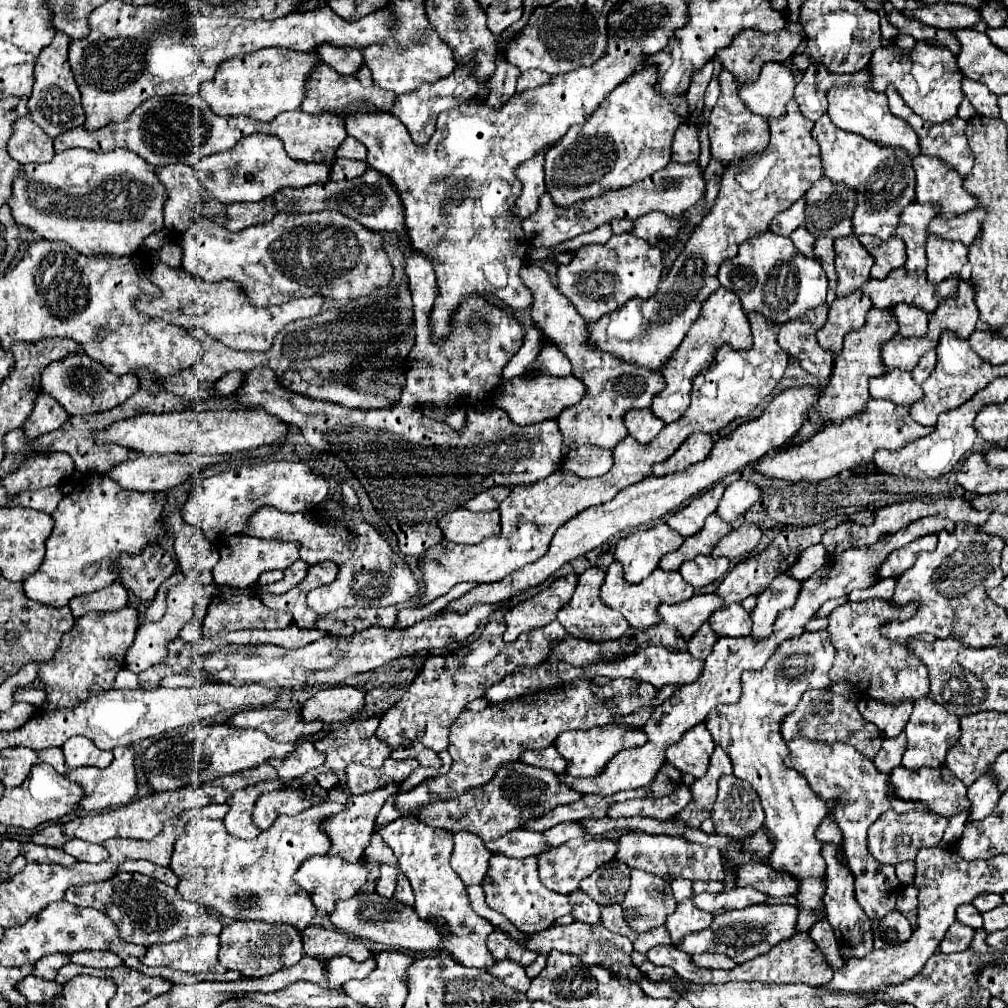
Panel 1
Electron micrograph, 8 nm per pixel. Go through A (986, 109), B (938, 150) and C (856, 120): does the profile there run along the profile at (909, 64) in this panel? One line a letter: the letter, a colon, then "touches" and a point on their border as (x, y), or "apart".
A: touches (962, 87)
B: touches (914, 111)
C: touches (875, 90)

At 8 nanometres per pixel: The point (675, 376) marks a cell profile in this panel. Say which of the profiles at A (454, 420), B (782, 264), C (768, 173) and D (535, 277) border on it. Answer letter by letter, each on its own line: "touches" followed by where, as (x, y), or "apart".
A: apart
B: touches (737, 297)
C: touches (689, 328)
D: touches (660, 391)

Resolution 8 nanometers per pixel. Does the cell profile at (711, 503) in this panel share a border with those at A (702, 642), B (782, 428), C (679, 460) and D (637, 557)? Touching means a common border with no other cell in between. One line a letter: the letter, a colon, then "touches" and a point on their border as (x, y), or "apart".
A: apart
B: touches (704, 490)
C: apart
D: touches (673, 529)

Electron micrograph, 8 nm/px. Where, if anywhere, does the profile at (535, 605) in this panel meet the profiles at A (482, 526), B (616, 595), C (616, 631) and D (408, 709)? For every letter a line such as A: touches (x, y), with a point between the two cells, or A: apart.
A: apart
B: apart
C: touches (569, 600)
D: touches (522, 633)

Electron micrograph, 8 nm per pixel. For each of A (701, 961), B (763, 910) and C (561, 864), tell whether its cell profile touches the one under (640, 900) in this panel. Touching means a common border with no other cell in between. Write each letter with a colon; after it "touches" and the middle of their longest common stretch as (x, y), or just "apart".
A: apart
B: apart
C: apart

